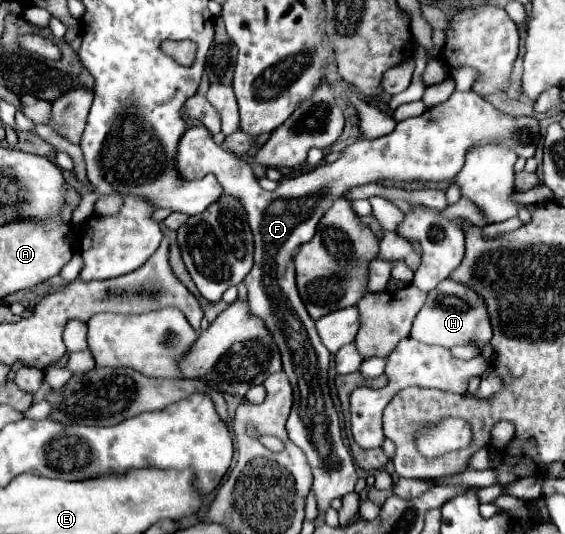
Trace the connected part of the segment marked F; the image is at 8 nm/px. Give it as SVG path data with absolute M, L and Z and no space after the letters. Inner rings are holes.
M454 91L450 95L448 101L444 101L442 105L434 107L434 109L426 109L422 115L418 117L410 117L404 119L396 125L396 129L388 135L382 135L378 139L358 139L356 143L348 145L342 149L342 155L334 161L334 163L324 163L318 165L316 169L308 171L308 173L300 173L296 177L286 177L278 183L278 187L274 191L264 191L250 165L238 157L232 155L230 151L224 151L222 147L218 147L212 139L212 135L202 127L190 127L176 149L176 157L174 157L174 167L178 171L178 175L184 181L194 181L194 179L202 179L206 173L214 173L216 179L220 181L220 185L224 187L224 191L232 197L236 197L246 215L248 215L248 225L252 229L254 235L254 267L246 277L246 285L248 285L248 301L250 301L250 309L252 313L256 313L266 325L268 329L272 329L272 335L276 337L276 345L280 347L282 353L282 365L284 365L284 373L288 375L292 389L294 389L294 405L292 405L292 413L288 417L286 429L288 429L288 437L306 453L308 463L312 467L312 475L314 475L314 483L312 483L312 491L316 495L316 503L320 513L324 515L326 509L330 507L330 501L336 497L344 497L346 493L354 491L356 485L356 469L352 463L352 457L342 441L340 435L340 421L338 421L338 411L334 407L332 395L330 395L330 387L328 387L328 367L330 367L330 351L322 345L320 335L314 327L314 319L308 315L298 289L296 289L296 269L294 269L294 255L296 249L310 241L316 233L316 227L322 219L322 215L332 207L332 203L340 197L344 197L346 191L350 191L352 187L360 187L360 185L368 185L368 183L376 183L376 181L394 181L394 183L438 183L438 181L448 181L452 179L464 165L466 153L472 147L478 145L488 145L488 143L502 143L506 145L510 151L514 151L518 157L530 159L536 153L540 141L540 127L538 127L538 119L534 117L512 117L506 115L502 111L498 111L494 105L490 105L486 99L482 99L480 95L468 91L468 93L458 93Z

